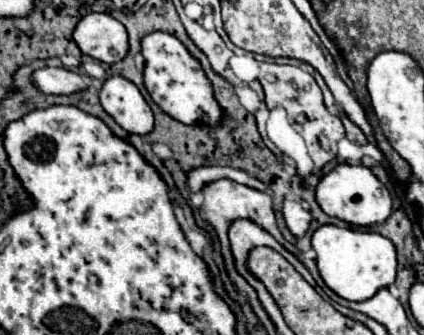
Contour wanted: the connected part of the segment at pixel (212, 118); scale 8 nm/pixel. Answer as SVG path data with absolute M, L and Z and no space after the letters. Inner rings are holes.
M154 31L142 39L144 55L144 85L152 101L170 117L184 125L218 125L222 109L218 107L212 85L206 79L200 63L186 51L186 47L170 33Z

